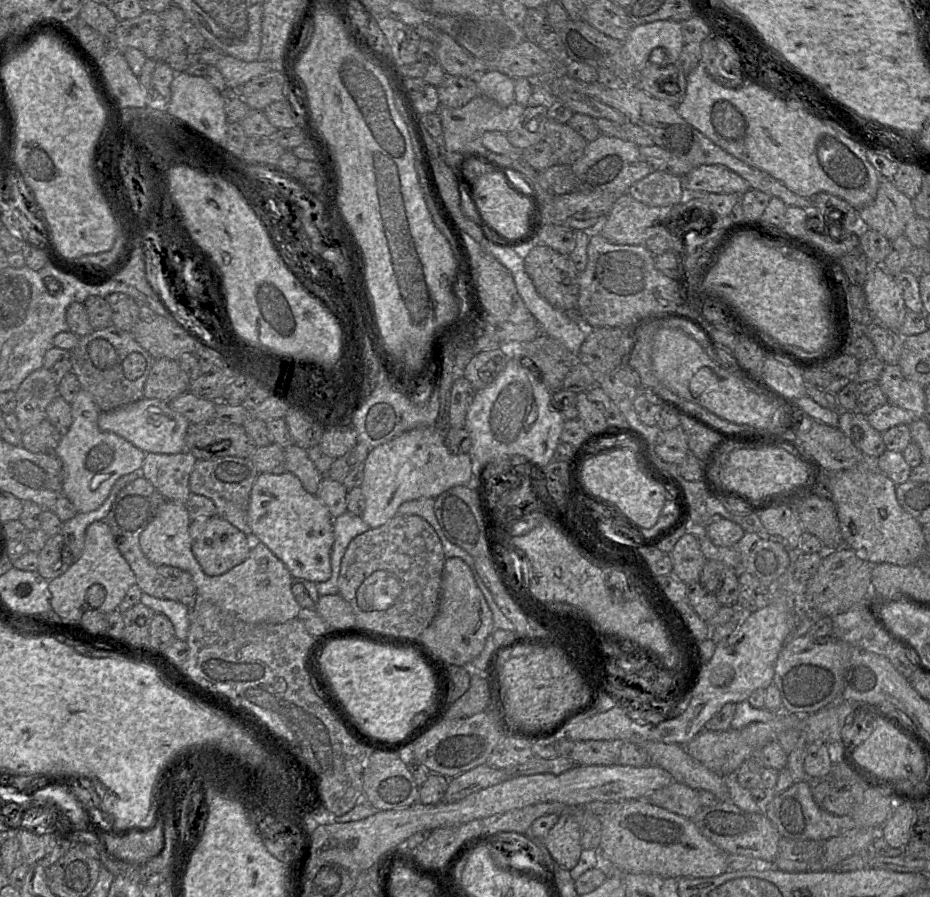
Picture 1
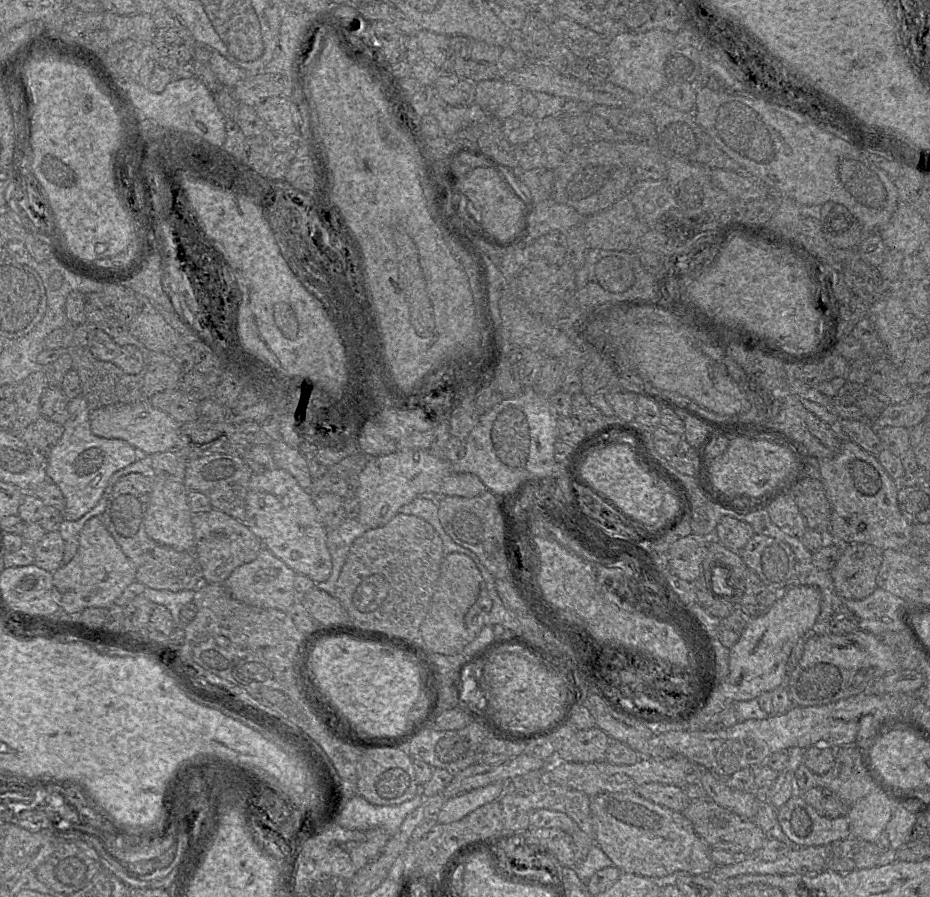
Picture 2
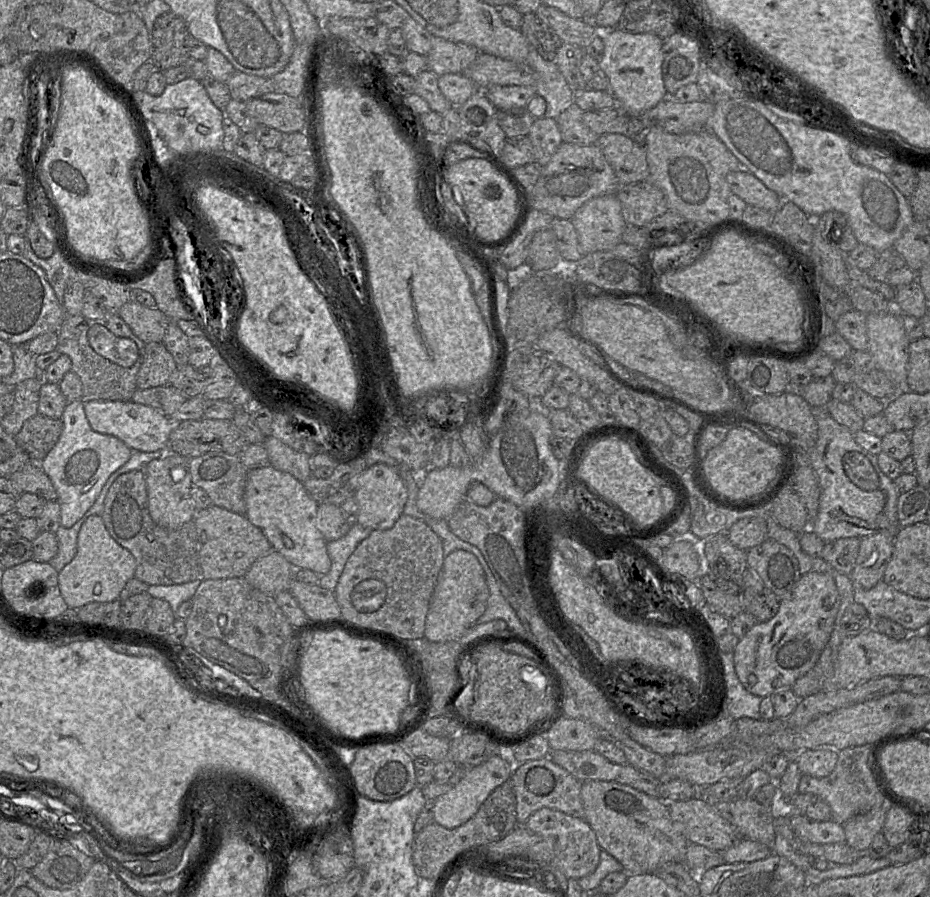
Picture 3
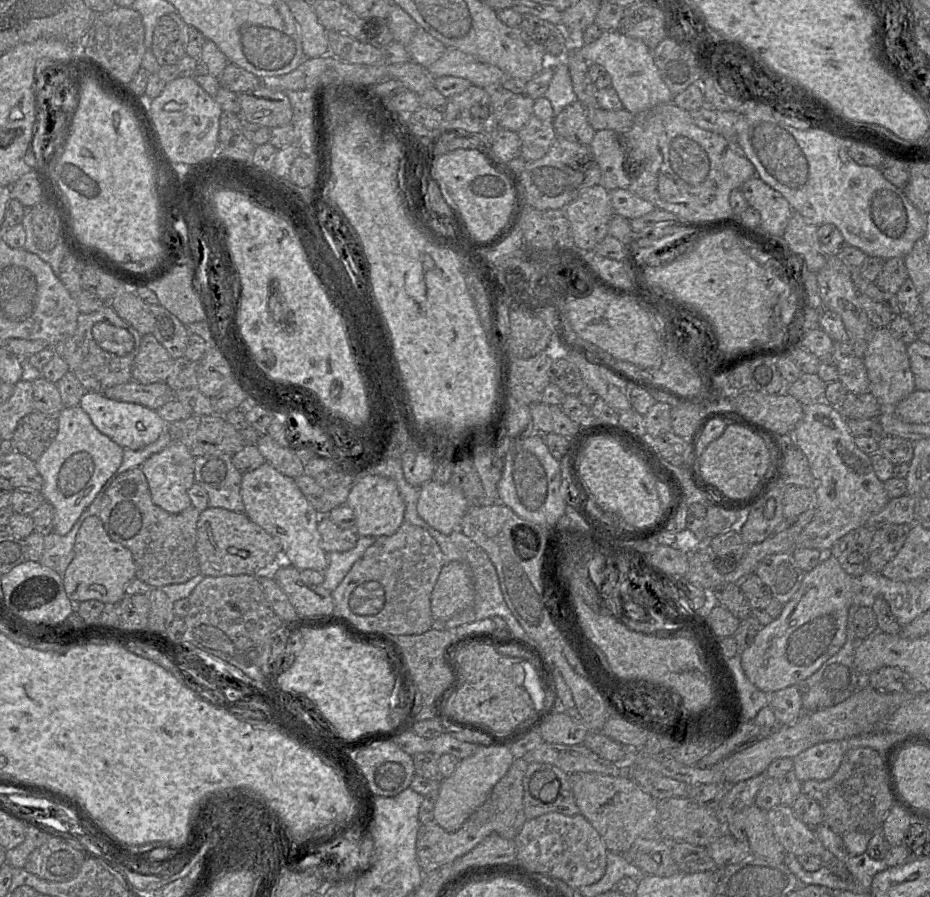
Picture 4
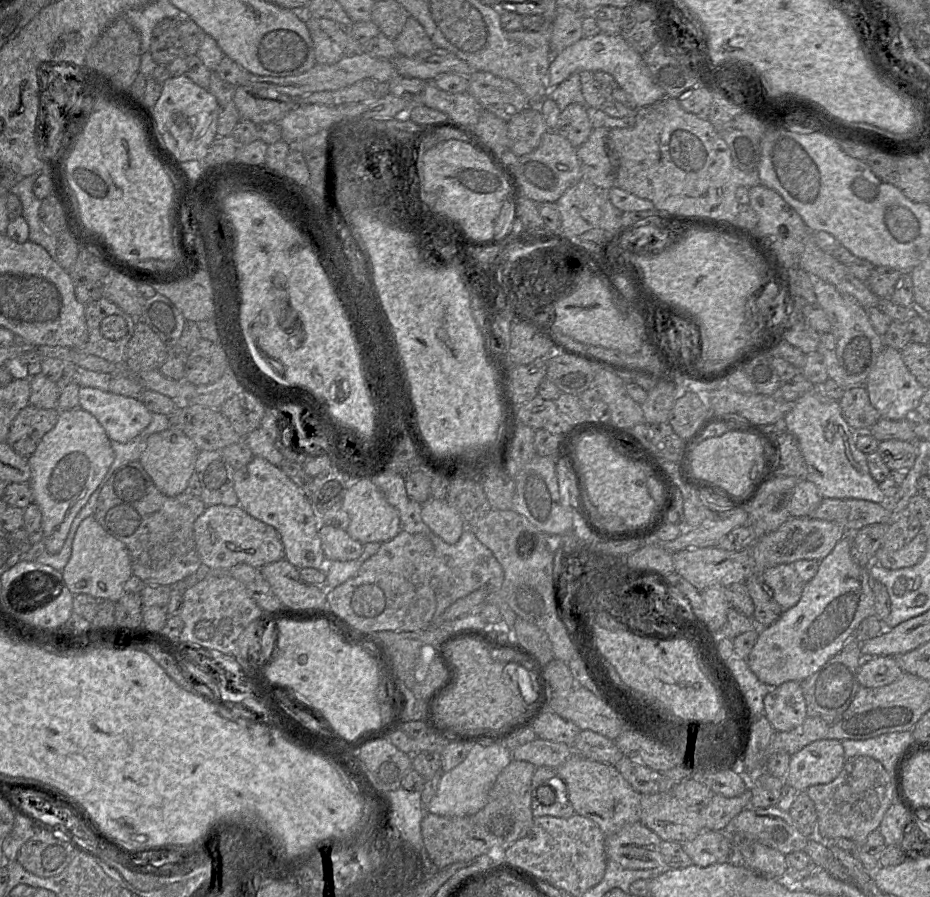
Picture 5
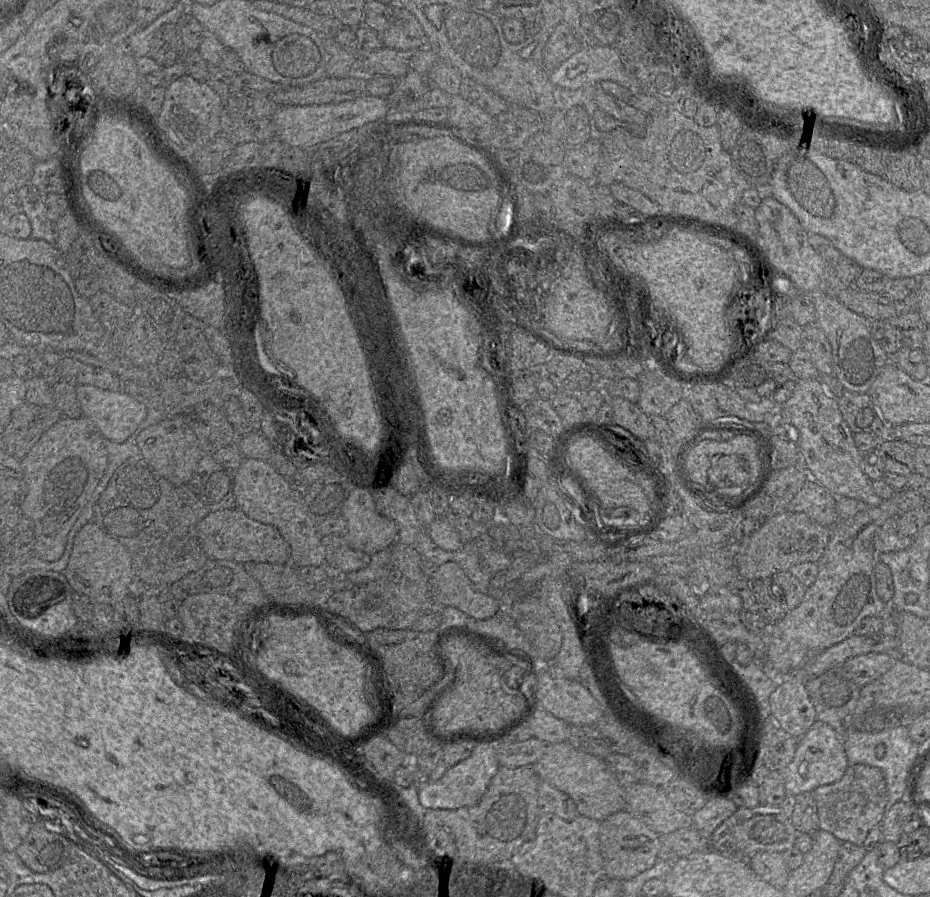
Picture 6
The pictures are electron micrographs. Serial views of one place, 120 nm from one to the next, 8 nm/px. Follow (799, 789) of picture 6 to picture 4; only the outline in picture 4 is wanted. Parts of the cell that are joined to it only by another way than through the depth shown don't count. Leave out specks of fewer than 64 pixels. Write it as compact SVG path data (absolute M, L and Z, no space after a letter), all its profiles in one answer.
M847 741L818 743L792 758L793 771L800 782L829 779L839 769L846 751Z

